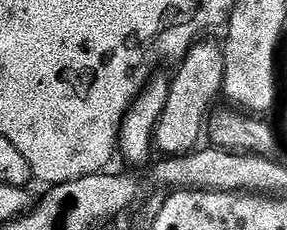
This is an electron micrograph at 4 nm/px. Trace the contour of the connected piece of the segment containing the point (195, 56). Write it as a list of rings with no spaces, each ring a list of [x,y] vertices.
[[[200,39],[190,49],[182,61],[178,62],[175,77],[170,78],[169,99],[165,111],[155,128],[154,148],[167,157],[178,157],[180,153],[190,153],[200,144],[205,126],[212,112],[215,100],[220,100],[225,79],[225,59],[220,42]]]

